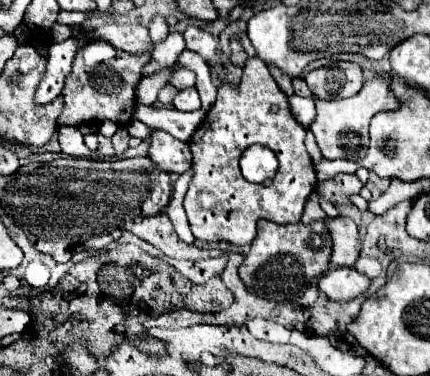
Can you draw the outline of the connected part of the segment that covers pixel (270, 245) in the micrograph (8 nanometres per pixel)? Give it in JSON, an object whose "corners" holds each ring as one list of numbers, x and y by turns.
{"corners":[[258,220,258,234,250,244,244,262,238,268,238,274,248,288,250,294,272,302,294,302,304,294,310,282,322,276,330,266,330,234,326,224,312,222,312,224,274,224,270,220]]}

